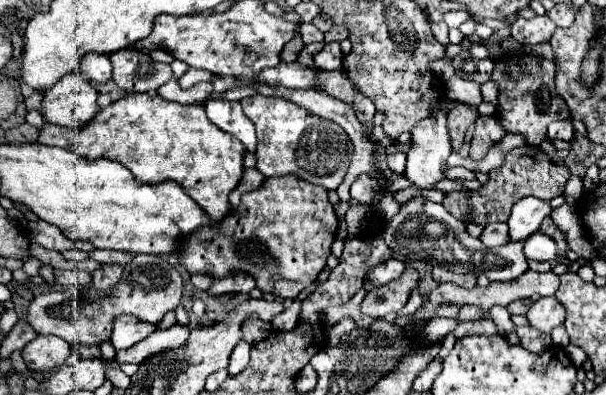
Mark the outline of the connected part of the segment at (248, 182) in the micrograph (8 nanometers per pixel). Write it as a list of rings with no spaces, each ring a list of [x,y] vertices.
[[[249,168],[249,170],[245,170],[245,176],[243,176],[241,184],[239,184],[239,186],[233,190],[233,194],[229,196],[229,198],[231,198],[231,206],[233,206],[233,210],[237,208],[237,202],[239,202],[241,194],[257,190],[257,188],[263,184],[263,180],[265,180],[265,176],[263,176],[257,168]]]

